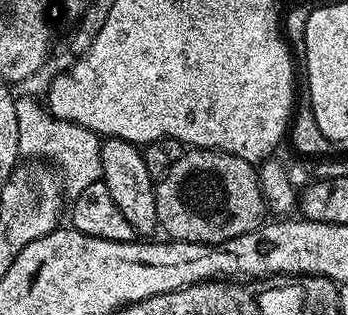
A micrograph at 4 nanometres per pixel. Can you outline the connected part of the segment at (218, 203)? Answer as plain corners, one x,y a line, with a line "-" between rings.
191,148
184,152
155,182
155,203
159,226
167,233
164,235
180,242
228,242
256,229
265,215
258,169
224,150

